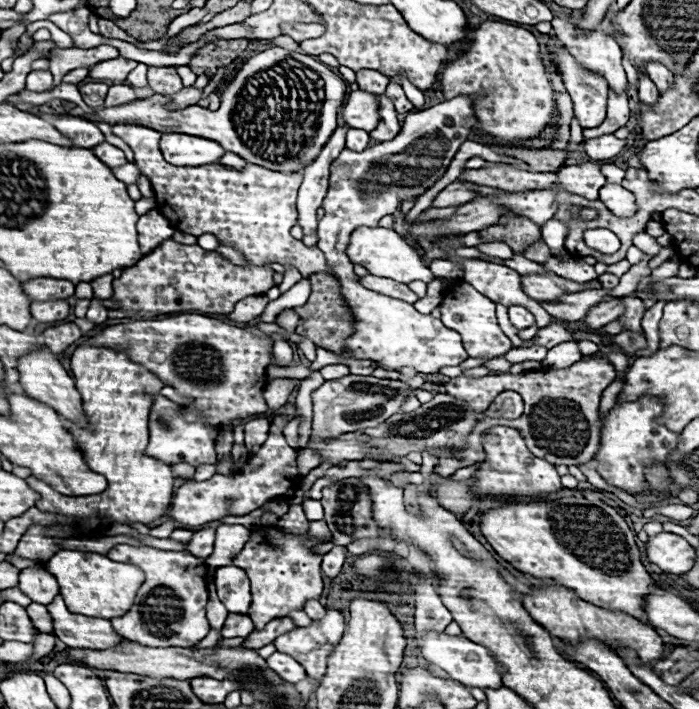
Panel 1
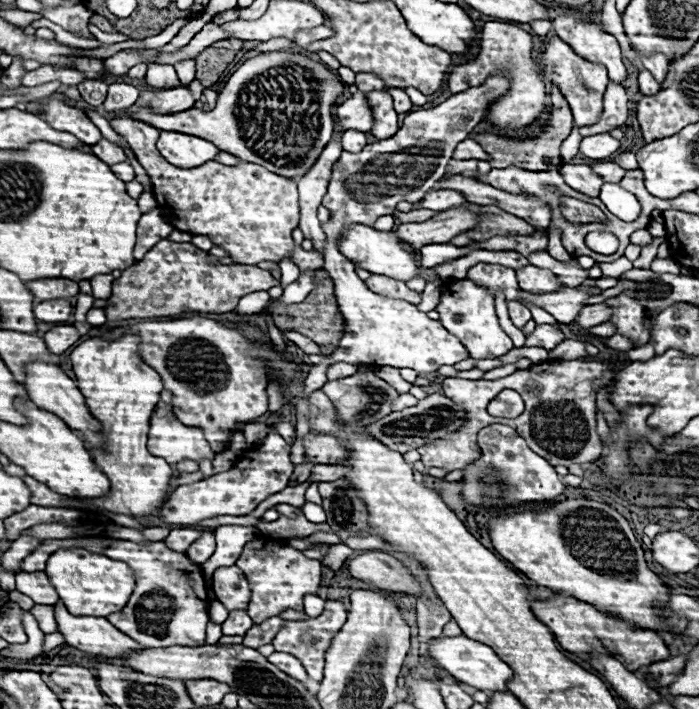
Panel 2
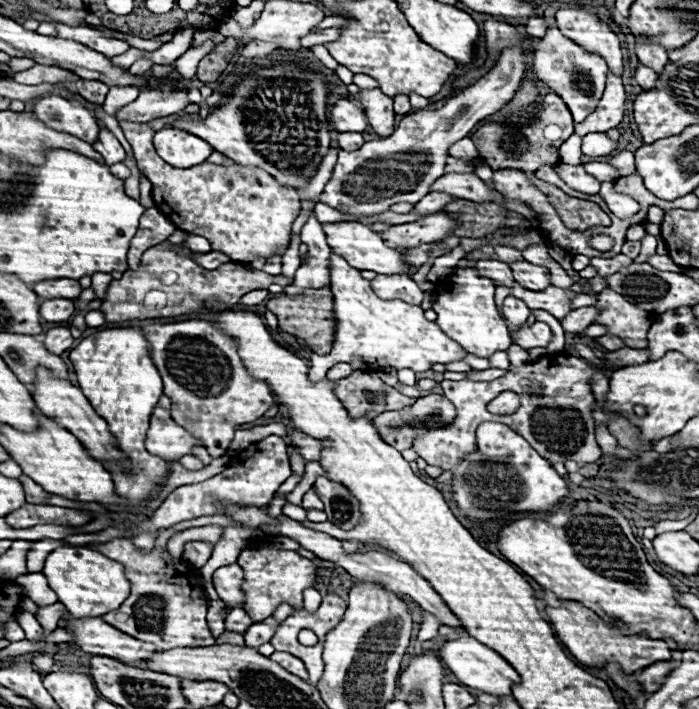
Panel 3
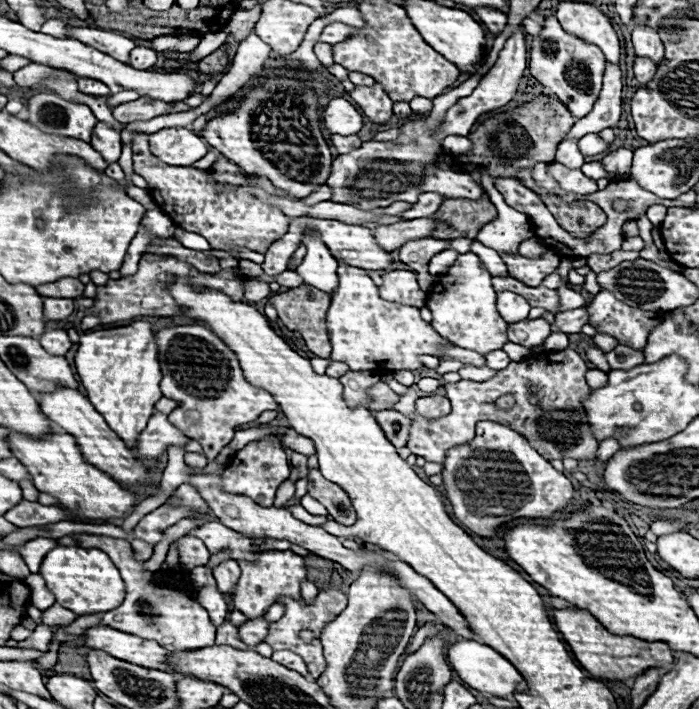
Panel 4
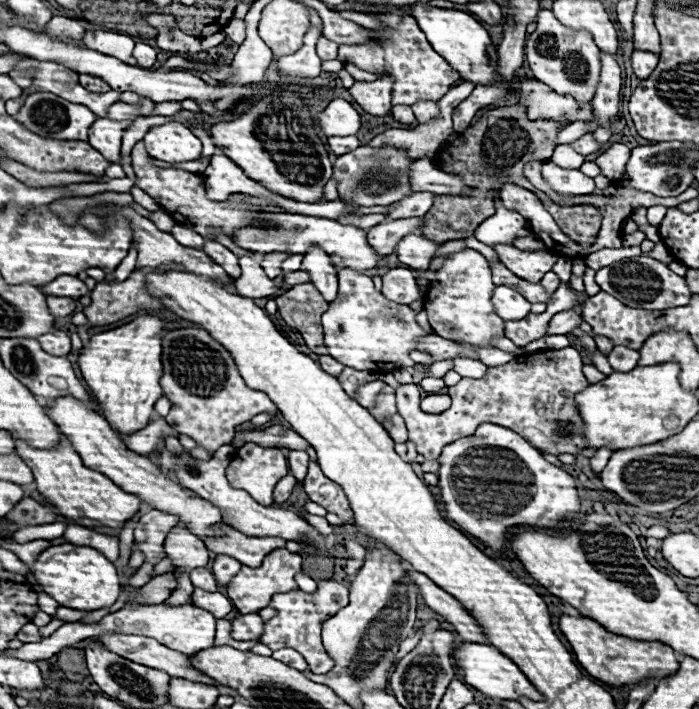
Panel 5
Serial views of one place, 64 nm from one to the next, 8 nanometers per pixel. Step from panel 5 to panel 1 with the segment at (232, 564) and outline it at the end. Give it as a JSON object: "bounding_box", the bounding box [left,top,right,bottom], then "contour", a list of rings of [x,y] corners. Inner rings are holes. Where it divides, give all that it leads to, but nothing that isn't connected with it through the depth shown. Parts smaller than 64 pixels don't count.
{"bounding_box":[214,566,250,614],"contour":[[[220,566],[214,574],[214,584],[220,602],[234,612],[234,614],[246,614],[250,606],[250,584],[244,570],[238,566]]]}

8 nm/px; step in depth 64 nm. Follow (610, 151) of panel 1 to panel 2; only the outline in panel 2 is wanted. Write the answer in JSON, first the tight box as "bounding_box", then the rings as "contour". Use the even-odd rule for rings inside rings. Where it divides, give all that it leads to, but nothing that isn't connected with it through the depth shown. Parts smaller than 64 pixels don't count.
{"bounding_box":[580,134,620,160],"contour":[[[610,134],[586,136],[586,138],[582,138],[582,144],[580,144],[580,152],[582,152],[584,156],[588,156],[588,158],[594,158],[594,160],[608,158],[608,156],[612,156],[618,148],[620,148],[620,140],[612,138]]]}

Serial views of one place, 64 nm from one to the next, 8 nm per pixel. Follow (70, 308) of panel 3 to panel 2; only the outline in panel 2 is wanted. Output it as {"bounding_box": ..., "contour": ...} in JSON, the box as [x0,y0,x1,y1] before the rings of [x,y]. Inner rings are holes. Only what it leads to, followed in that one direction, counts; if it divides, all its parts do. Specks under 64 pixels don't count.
{"bounding_box":[34,300,72,324],"contour":[[[46,300],[46,302],[40,302],[34,306],[34,314],[40,322],[60,324],[70,318],[72,302],[70,300]]]}

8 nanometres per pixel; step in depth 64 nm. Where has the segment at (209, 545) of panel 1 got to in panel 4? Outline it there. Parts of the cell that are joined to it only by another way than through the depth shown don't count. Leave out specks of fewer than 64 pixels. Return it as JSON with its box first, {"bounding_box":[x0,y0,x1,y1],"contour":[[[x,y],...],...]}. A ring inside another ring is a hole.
{"bounding_box":[174,536,210,570],"contour":[[[182,536],[174,544],[176,544],[176,550],[178,550],[180,564],[188,570],[192,570],[196,566],[204,566],[210,558],[210,552],[206,550],[204,542],[196,536]]]}

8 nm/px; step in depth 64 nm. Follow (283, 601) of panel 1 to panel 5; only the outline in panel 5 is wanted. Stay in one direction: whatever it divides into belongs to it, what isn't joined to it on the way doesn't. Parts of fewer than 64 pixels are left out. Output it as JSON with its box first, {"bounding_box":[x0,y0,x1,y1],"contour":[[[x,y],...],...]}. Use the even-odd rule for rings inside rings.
{"bounding_box":[228,548,302,614],"contour":[[[278,548],[278,550],[272,550],[262,566],[258,568],[250,568],[250,566],[242,566],[240,572],[232,578],[232,582],[228,584],[228,598],[232,600],[232,604],[238,608],[240,614],[252,614],[252,612],[260,612],[262,608],[266,608],[272,600],[274,594],[280,594],[280,592],[290,592],[290,590],[296,590],[298,584],[294,582],[294,574],[300,572],[300,564],[302,564],[302,558],[300,554],[290,554],[288,550],[284,548]]]}

